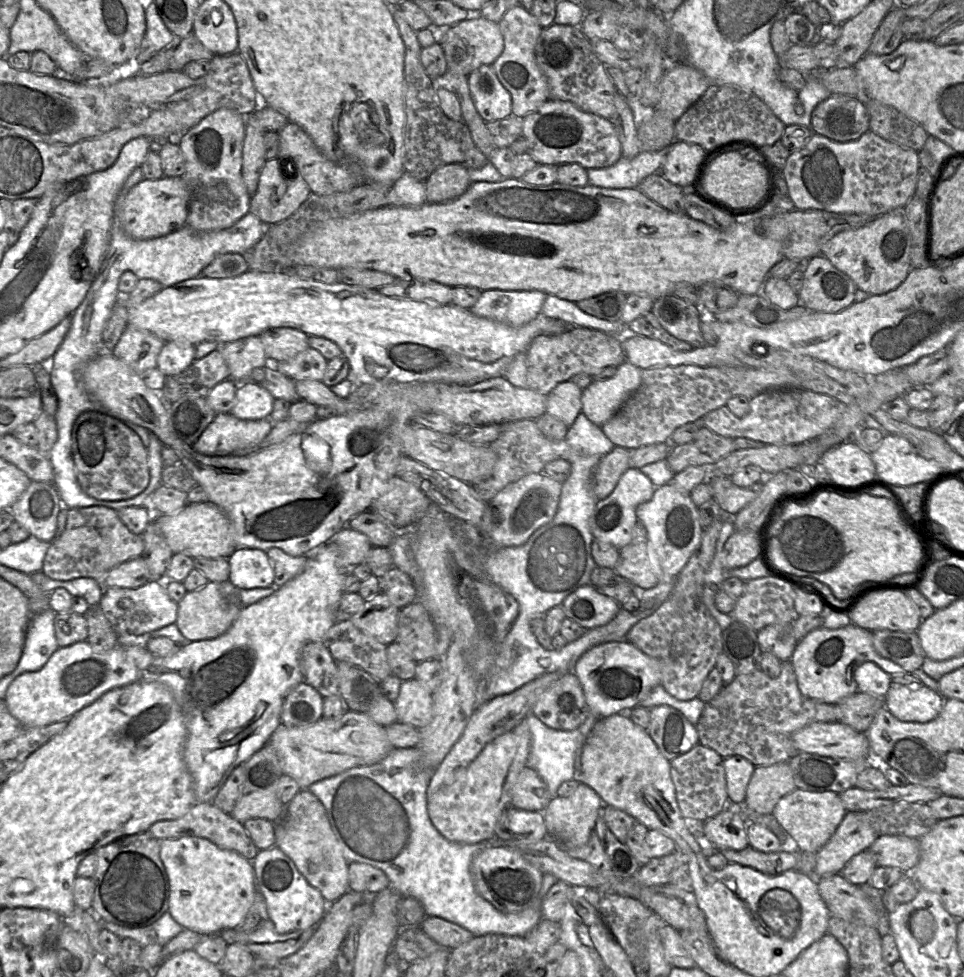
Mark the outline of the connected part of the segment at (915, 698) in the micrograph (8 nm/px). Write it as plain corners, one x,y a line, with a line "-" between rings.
891,681
884,705
902,722
927,723
940,714
945,705
945,698
925,686
910,689

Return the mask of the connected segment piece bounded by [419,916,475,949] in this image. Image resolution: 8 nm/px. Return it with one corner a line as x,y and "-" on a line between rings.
426,916
419,927
428,937
449,949
455,949
475,937
465,928
433,916

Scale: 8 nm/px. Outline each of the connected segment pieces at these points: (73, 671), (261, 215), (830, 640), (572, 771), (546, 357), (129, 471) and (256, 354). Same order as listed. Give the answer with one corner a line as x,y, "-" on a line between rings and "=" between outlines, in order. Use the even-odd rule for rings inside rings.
82,641
56,650
39,671
19,675
9,685
3,700
10,714
21,723
29,727
43,727
64,719
71,719
106,692
127,686
138,680
140,680
139,670
134,659
127,655
124,645
118,644
109,651
97,652
87,641
=
280,158
266,161
260,174
257,190
251,196
250,212
266,224
276,224
288,219
312,193
303,177
287,178
288,173
283,170
282,163
=
854,624
839,628
819,627
809,632
799,641
791,656
800,692
826,704
837,704
843,698
855,694
857,684
853,678
854,670
864,662
872,662
889,675
902,675
905,670
898,664
881,657
874,649
872,632
=
533,714
525,718
525,723
531,735
527,766
535,770
547,785
550,793
557,796
556,792
562,783
577,778
577,755
586,738
576,730
565,731
549,728
=
570,327
560,335
540,335
532,341
526,353
527,388
543,395
548,395
556,385
578,373
593,376
608,366
618,367
626,361
617,337
588,327
=
86,411
78,416
71,432
71,449
77,481
92,498
131,499
149,484
148,451
141,438
124,422
104,412
=
249,336
220,346
229,368
229,378
239,384
249,380
256,368
268,363
268,358
259,336

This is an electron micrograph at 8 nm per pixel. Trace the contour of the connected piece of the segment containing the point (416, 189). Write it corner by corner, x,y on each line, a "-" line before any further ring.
404,172
389,189
385,197
389,206
418,207
426,203
425,182
419,181

